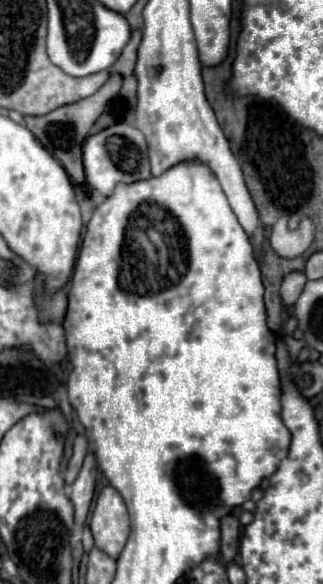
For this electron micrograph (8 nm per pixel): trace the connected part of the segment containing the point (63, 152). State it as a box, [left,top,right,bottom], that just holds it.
[24,71,122,185]

